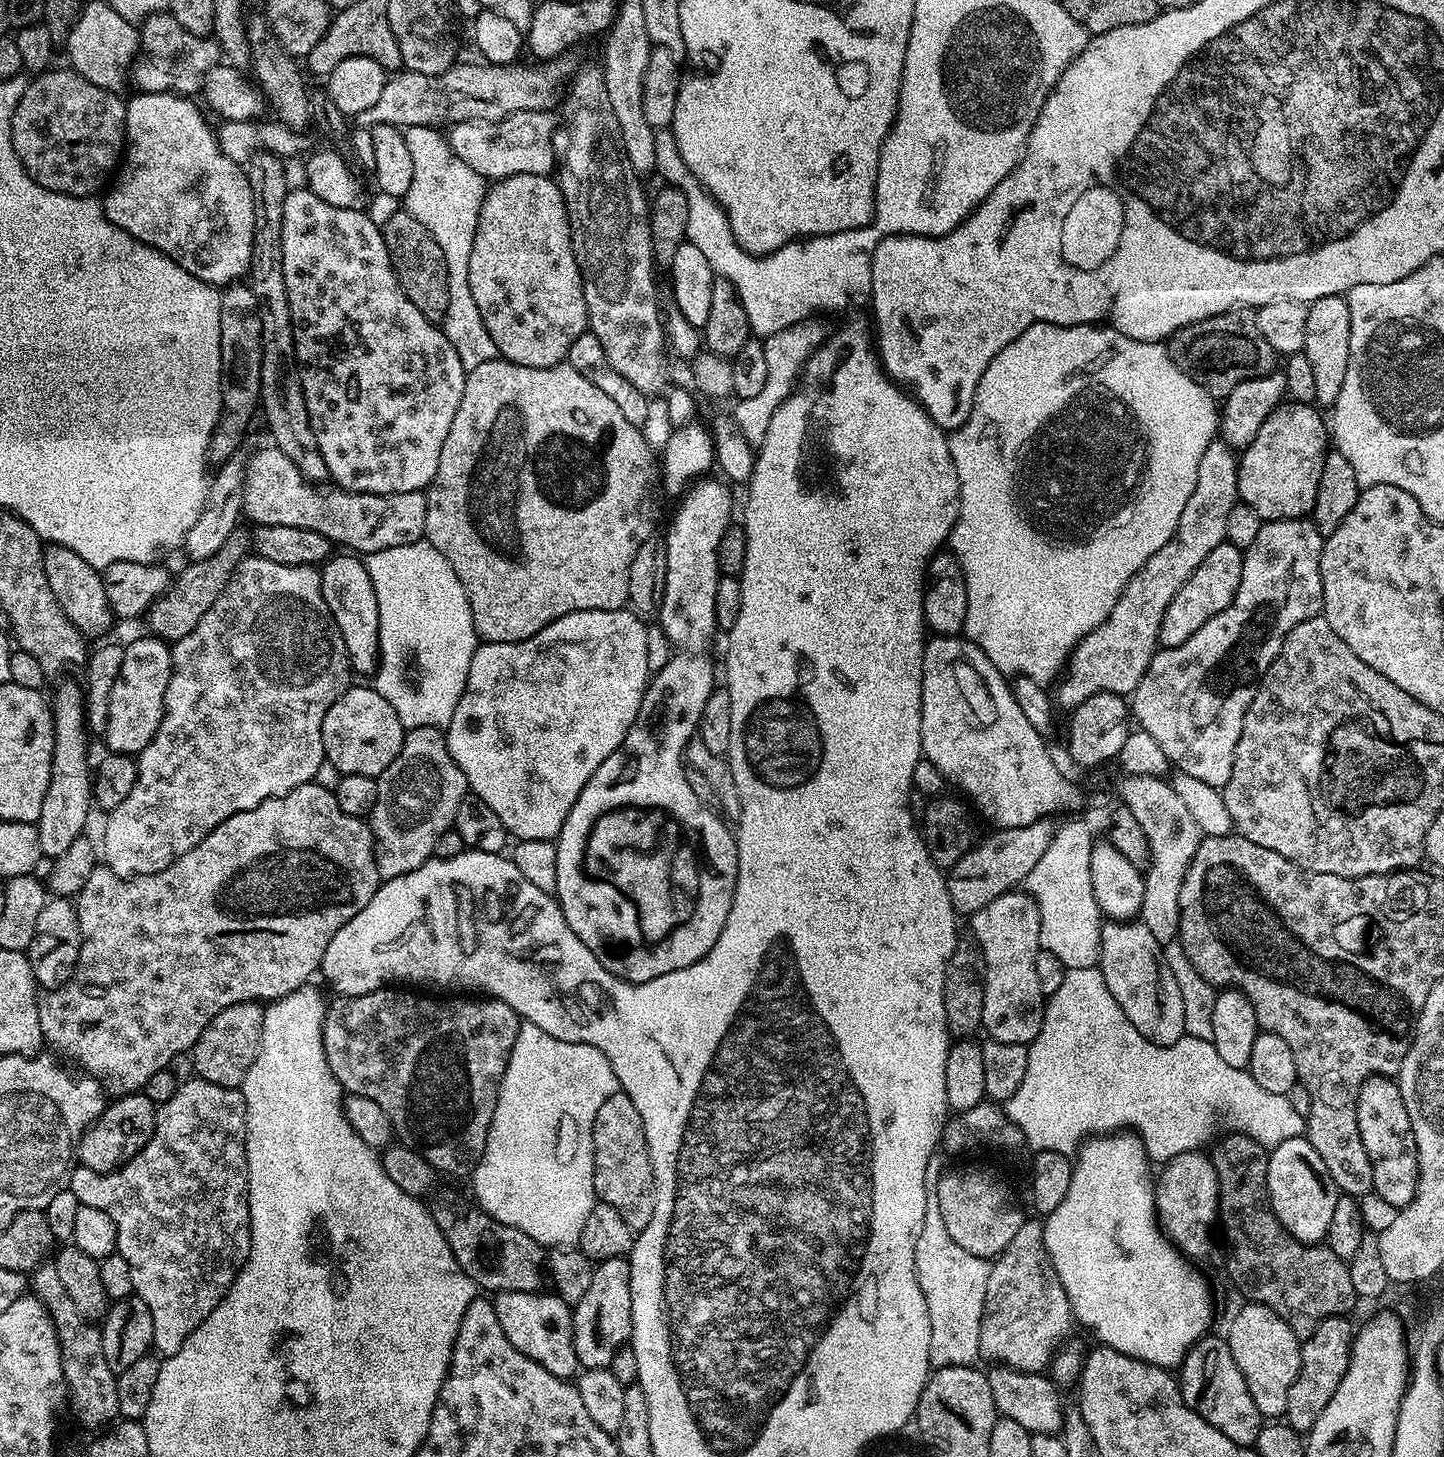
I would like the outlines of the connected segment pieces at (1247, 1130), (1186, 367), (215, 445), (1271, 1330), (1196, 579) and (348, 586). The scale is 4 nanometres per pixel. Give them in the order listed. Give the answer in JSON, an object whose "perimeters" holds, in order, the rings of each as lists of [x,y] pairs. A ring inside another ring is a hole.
{"perimeters":[[[[1099,967],[1095,968],[1070,968],[1066,978],[1062,978],[1062,986],[1054,990],[1052,996],[1047,997],[1044,1006],[1044,1021],[1040,1027],[1040,1032],[1035,1036],[1031,1044],[1027,1045],[1028,1061],[1026,1062],[1026,1078],[1022,1078],[1022,1086],[1014,1090],[1014,1094],[1006,1101],[1006,1113],[1012,1120],[1014,1126],[1018,1126],[1024,1135],[1024,1143],[1028,1148],[1036,1152],[1066,1152],[1075,1153],[1085,1140],[1097,1134],[1111,1134],[1121,1130],[1134,1130],[1136,1135],[1144,1141],[1144,1148],[1148,1152],[1148,1159],[1152,1162],[1166,1162],[1183,1152],[1190,1152],[1207,1145],[1213,1139],[1212,1132],[1219,1133],[1223,1130],[1228,1134],[1243,1134],[1249,1136],[1251,1140],[1263,1144],[1265,1149],[1271,1150],[1277,1148],[1282,1142],[1290,1138],[1301,1136],[1306,1130],[1306,1118],[1298,1114],[1294,1106],[1290,1105],[1287,1096],[1270,1094],[1254,1082],[1252,1075],[1245,1069],[1229,1066],[1218,1054],[1218,1050],[1212,1044],[1211,1040],[1203,1040],[1192,1036],[1183,1036],[1178,1042],[1170,1046],[1161,1044],[1151,1044],[1138,1030],[1134,1030],[1134,1022],[1126,1018],[1122,1006],[1114,1002],[1114,994],[1110,994],[1110,986],[1106,986],[1104,975],[1100,973]]],[[[1243,306],[1179,328],[1168,337],[1166,347],[1175,364],[1213,398],[1228,396],[1234,386],[1250,382],[1250,378],[1272,375],[1278,364],[1278,353],[1262,338],[1262,330],[1258,330],[1255,311]]],[[[242,282],[227,285],[220,297],[219,306],[219,356],[220,389],[222,390],[221,416],[216,423],[208,447],[209,461],[224,463],[239,451],[244,432],[253,414],[259,409],[261,396],[262,326],[258,317],[257,299],[253,290]]],[[[1244,1302],[1241,1305],[1226,1333],[1230,1354],[1234,1354],[1234,1362],[1238,1362],[1242,1378],[1246,1378],[1246,1390],[1250,1390],[1250,1398],[1254,1398],[1261,1417],[1283,1417],[1290,1386],[1294,1386],[1294,1378],[1298,1378],[1301,1337],[1265,1304]]],[[[1227,542],[1214,546],[1214,550],[1210,550],[1210,554],[1206,554],[1202,566],[1198,566],[1198,570],[1194,570],[1194,574],[1184,583],[1182,590],[1178,590],[1178,594],[1174,594],[1170,606],[1166,606],[1166,614],[1162,618],[1158,637],[1160,648],[1182,646],[1182,642],[1186,642],[1186,638],[1190,638],[1190,634],[1202,630],[1202,626],[1206,626],[1206,622],[1210,618],[1214,618],[1214,614],[1222,614],[1222,610],[1226,610],[1226,606],[1230,606],[1230,602],[1238,590],[1238,582],[1242,582],[1243,561],[1243,551]]],[[[356,554],[333,555],[319,569],[320,589],[326,606],[332,611],[332,621],[346,642],[348,659],[355,671],[375,673],[380,662],[378,642],[378,598],[370,582],[368,565]]]]}

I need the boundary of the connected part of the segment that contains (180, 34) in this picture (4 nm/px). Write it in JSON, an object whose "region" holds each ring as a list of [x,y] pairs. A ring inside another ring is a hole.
{"region":[[[167,10],[146,17],[138,31],[140,51],[130,69],[130,80],[133,85],[137,84],[140,92],[174,92],[191,97],[203,89],[208,72],[222,56],[215,39],[192,34]]]}

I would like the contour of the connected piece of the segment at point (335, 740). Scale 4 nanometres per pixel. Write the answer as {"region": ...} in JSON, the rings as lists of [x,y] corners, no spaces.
{"region":[[[349,687],[342,693],[338,702],[326,710],[326,718],[322,722],[322,742],[327,760],[343,775],[366,774],[378,777],[394,762],[398,750],[404,741],[406,729],[398,722],[398,714],[394,714],[394,706],[376,692],[375,687]]]}

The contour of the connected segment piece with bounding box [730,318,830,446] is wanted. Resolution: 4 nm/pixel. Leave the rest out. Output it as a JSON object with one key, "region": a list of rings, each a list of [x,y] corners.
{"region":[[[813,318],[794,322],[794,326],[786,326],[786,330],[778,330],[778,334],[767,337],[763,341],[767,367],[763,389],[754,398],[737,399],[736,409],[731,409],[730,412],[738,430],[742,430],[742,434],[753,446],[758,446],[764,441],[766,430],[770,430],[770,418],[774,418],[778,406],[782,406],[784,399],[795,389],[800,373],[804,371],[804,364],[812,357],[813,351],[828,339],[830,328],[820,320],[823,319]]]}

